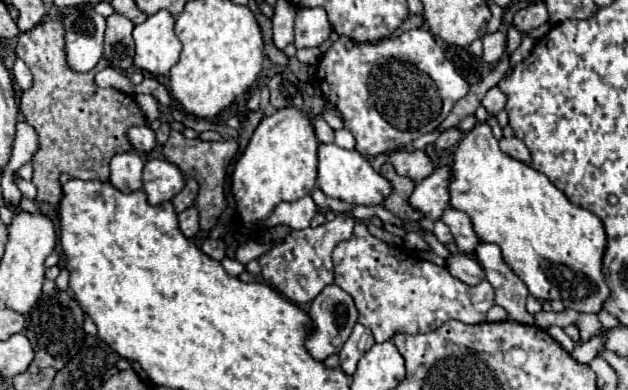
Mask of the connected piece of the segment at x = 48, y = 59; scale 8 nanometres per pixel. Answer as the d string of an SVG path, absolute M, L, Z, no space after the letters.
M48 20L48 22L40 22L32 30L24 32L18 38L18 46L16 46L16 56L26 62L26 66L30 68L30 72L34 76L32 88L22 92L22 100L20 100L20 108L22 108L26 122L38 134L38 152L32 158L32 168L34 168L32 184L38 186L38 202L49 204L57 204L62 197L62 189L59 184L59 176L62 172L68 172L70 176L82 178L82 180L96 180L96 178L108 180L108 174L110 174L108 164L110 164L112 156L132 150L132 146L126 138L126 130L130 126L146 124L146 118L132 96L122 94L116 88L96 86L94 74L108 67L109 62L101 58L90 72L84 72L84 74L72 72L64 60L64 40L62 38L64 38L62 22Z

